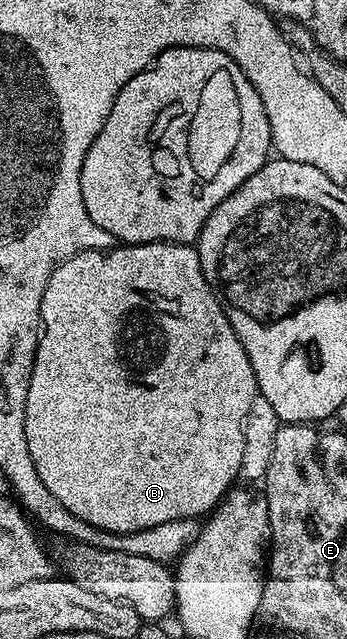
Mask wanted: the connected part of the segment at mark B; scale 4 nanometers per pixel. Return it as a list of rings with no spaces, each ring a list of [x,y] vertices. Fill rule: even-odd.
[[[136,243],[116,245],[106,253],[77,253],[53,269],[45,297],[41,297],[39,322],[39,344],[29,393],[25,397],[25,445],[29,445],[29,457],[33,457],[33,466],[45,489],[49,489],[73,517],[81,517],[81,521],[97,529],[118,535],[153,529],[153,525],[165,525],[165,521],[199,519],[214,511],[243,470],[243,426],[257,388],[253,365],[249,365],[249,353],[245,353],[245,345],[241,345],[237,333],[233,333],[229,317],[225,317],[223,306],[205,279],[198,250],[186,243]]]

